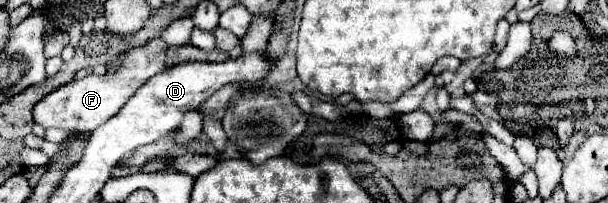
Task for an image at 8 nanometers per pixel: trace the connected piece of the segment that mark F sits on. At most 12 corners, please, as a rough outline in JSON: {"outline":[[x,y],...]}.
{"outline":[[150,39],[102,77],[72,79],[34,105],[44,129],[94,131],[150,77],[168,45]]}

